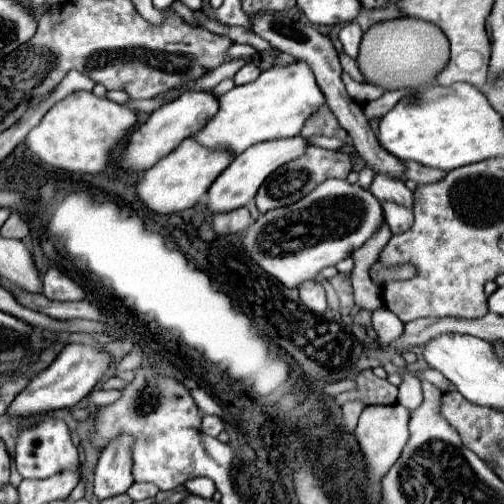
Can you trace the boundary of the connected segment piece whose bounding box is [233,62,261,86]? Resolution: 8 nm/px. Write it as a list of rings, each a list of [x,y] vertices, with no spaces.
[[[249,62],[249,64],[245,64],[245,66],[233,76],[233,80],[235,80],[235,84],[239,86],[239,84],[247,84],[247,82],[257,80],[259,74],[261,74],[261,70],[259,70],[253,62]]]

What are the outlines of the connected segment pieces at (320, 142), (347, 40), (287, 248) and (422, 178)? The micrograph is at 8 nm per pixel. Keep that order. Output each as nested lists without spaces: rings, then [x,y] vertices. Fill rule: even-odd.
[[[321,136],[320,138],[317,138],[317,141],[313,141],[311,140],[311,138],[309,138],[311,144],[313,143],[313,145],[315,146],[319,146],[322,148],[326,148],[326,149],[331,149],[331,150],[339,150],[342,146],[344,146],[343,141],[337,139],[337,138],[329,138],[326,136]]]
[[[349,22],[347,26],[343,26],[339,30],[339,40],[343,44],[343,52],[351,58],[357,58],[357,52],[359,52],[359,46],[361,46],[361,36],[363,36],[363,30],[359,28],[357,22]]]
[[[325,180],[311,194],[301,198],[297,204],[275,208],[261,214],[243,234],[243,252],[269,276],[279,280],[285,288],[297,288],[307,280],[315,280],[319,272],[327,266],[335,266],[339,260],[351,256],[383,222],[383,210],[377,198],[359,184],[349,184],[347,180]]]
[[[405,160],[403,164],[405,164],[405,178],[413,180],[415,184],[431,184],[447,174],[437,168],[425,168],[423,164],[413,164],[413,160]]]

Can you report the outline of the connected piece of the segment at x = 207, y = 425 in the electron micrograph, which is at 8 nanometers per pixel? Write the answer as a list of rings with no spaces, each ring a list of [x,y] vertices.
[[[203,416],[203,424],[201,424],[201,432],[209,434],[209,436],[219,436],[225,430],[225,424],[221,418],[217,416]]]

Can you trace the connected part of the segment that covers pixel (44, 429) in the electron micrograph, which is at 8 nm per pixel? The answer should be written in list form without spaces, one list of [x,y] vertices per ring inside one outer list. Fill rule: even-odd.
[[[47,418],[37,426],[19,434],[17,454],[15,454],[17,472],[27,480],[43,480],[47,476],[55,476],[61,472],[77,472],[79,470],[79,452],[71,442],[71,434],[63,420]]]

